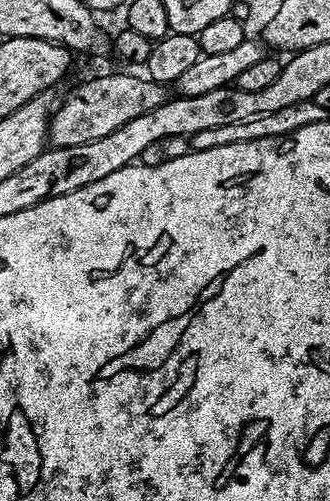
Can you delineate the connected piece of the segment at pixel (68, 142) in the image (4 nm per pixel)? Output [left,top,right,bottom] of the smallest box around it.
[47,74,169,146]

